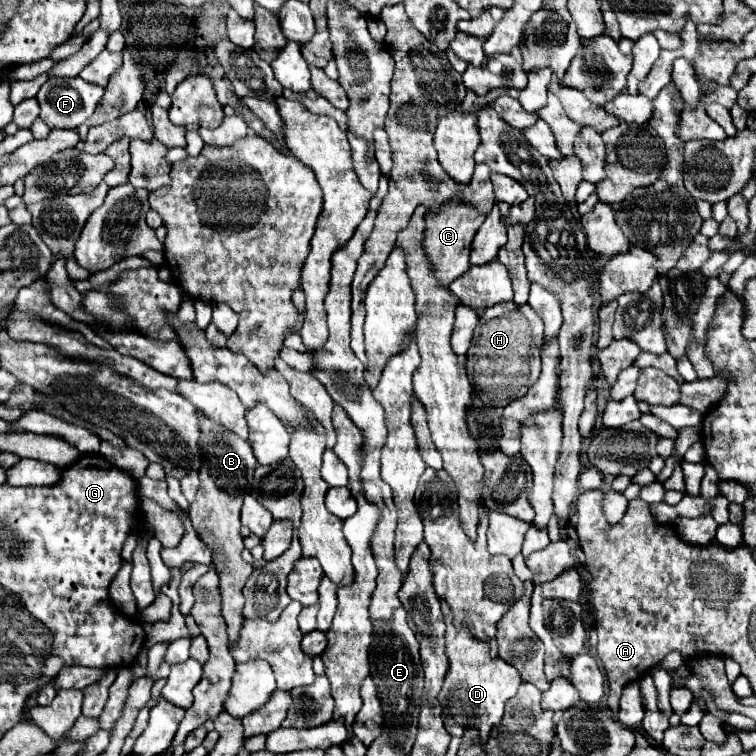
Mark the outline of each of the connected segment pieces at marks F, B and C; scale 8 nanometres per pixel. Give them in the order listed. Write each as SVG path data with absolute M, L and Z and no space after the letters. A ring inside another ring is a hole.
M47 79L39 89L41 119L51 129L75 129L85 123L103 97L103 87L73 79Z
M201 413L199 417L201 433L199 433L199 449L201 449L201 469L199 469L199 479L203 483L203 489L207 493L199 493L195 501L191 503L191 523L197 535L207 543L207 547L213 551L213 567L217 567L217 573L221 575L221 595L223 595L223 617L227 621L227 633L229 633L229 643L237 643L239 631L243 627L243 585L247 583L253 567L243 561L241 551L243 551L243 539L239 535L239 511L243 505L243 497L251 491L251 479L253 471L257 467L257 459L253 457L253 449L249 441L241 439L233 431L225 429L223 425L211 421L207 415ZM215 511L225 511L225 515L217 515Z
M453 199L445 203L445 207L439 213L427 213L425 215L425 231L423 231L423 251L429 257L429 263L433 267L437 283L441 287L449 287L451 281L455 281L459 275L463 275L469 265L469 247L473 241L473 235L485 221L485 215L473 211L473 207L465 207L465 203Z

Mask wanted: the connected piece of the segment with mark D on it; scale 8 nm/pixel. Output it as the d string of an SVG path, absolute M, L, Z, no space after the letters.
M447 623L445 639L447 639L447 657L451 663L451 669L445 677L445 685L439 693L445 729L453 737L463 735L463 731L467 727L477 729L479 737L483 739L483 745L485 745L485 741L489 739L489 731L501 723L505 703L511 697L515 697L519 685L523 683L521 675L513 665L509 665L501 659L491 659L489 645L471 639L469 633L465 633L463 629L449 627L449 623Z

